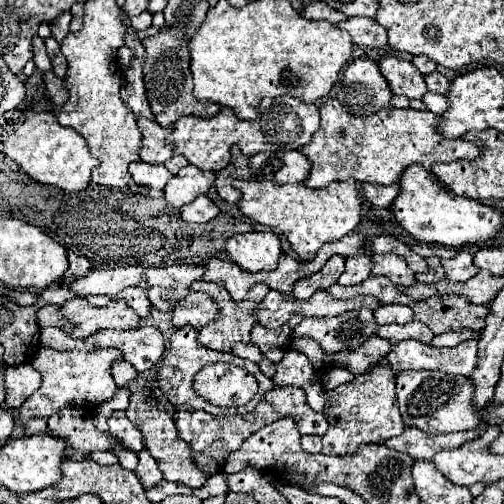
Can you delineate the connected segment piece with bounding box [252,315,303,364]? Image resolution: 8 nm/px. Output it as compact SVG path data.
M293 316L286 324L282 324L278 330L268 330L268 328L262 328L260 324L256 324L252 328L252 344L256 344L262 354L272 360L274 364L282 360L284 352L290 348L288 340L290 340L290 332L292 328L299 324L303 319L302 316Z

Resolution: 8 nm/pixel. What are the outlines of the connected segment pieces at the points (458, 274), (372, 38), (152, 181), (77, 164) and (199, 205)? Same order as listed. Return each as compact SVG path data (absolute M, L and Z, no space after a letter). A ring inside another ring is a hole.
M462 250L458 256L450 260L442 260L442 266L444 266L446 278L450 278L452 282L466 282L478 272L478 268L472 264L472 254L466 250Z
M348 18L338 24L352 36L352 42L360 48L382 48L388 42L386 30L374 18Z
M134 162L134 164L130 164L128 170L130 170L130 174L138 186L156 188L156 190L162 190L168 184L168 180L172 178L172 174L160 164L150 166L146 162Z
M40 112L28 118L6 140L6 156L12 158L30 178L42 184L52 184L64 192L80 192L90 184L92 168L98 160L90 154L86 140L72 128L58 124L52 112Z
M198 196L194 202L180 208L180 218L186 222L210 222L218 214L218 206L208 196Z

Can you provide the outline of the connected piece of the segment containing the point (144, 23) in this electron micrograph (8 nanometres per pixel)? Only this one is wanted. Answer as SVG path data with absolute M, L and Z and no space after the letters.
M144 10L142 14L132 16L132 18L130 18L130 24L132 24L136 30L146 30L146 28L152 26L152 14L150 14L148 10Z

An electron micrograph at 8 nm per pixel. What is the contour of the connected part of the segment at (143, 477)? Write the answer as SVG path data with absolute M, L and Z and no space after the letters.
M142 450L142 452L138 454L138 466L136 466L134 474L138 476L140 484L142 484L146 490L152 488L152 486L156 486L156 484L162 480L162 472L158 470L156 460L154 460L154 458L150 456L150 452L146 452L146 450Z

